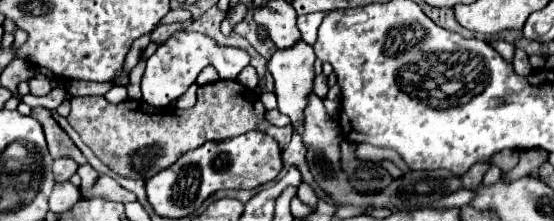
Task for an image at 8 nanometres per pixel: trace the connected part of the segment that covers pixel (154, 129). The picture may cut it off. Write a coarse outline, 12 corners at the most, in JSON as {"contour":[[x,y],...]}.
{"contour":[[198,87],[192,109],[74,97],[68,123],[114,173],[148,181],[248,131],[284,147],[256,91]]}

